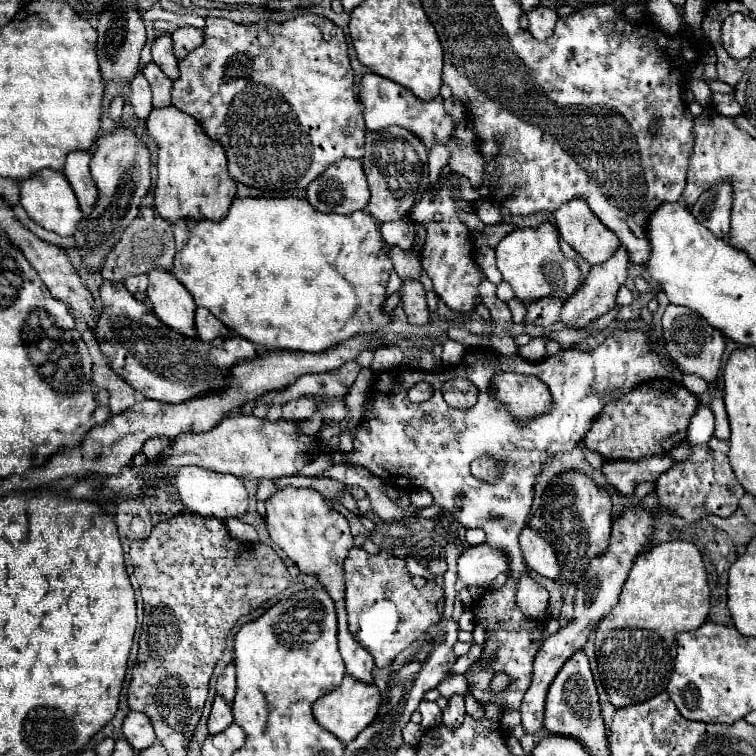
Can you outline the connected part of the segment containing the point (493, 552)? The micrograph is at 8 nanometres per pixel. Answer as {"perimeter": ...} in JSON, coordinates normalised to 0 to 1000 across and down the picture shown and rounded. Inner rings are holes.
{"perimeter":[[[648,720],[624,722],[606,738],[606,762],[616,775],[646,775],[659,759],[675,757],[675,738]]]}

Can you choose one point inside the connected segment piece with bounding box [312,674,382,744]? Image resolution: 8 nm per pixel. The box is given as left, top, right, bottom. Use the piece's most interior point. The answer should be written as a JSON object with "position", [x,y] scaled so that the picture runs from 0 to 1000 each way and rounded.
{"position":[462,938]}

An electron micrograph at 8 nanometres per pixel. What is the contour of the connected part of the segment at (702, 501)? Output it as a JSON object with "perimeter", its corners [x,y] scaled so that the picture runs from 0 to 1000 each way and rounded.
{"perimeter":[[[939,579],[931,587],[913,587],[913,603],[878,624],[868,640],[868,656],[876,669],[889,672],[907,690],[921,690],[931,683],[968,683],[976,672],[979,659],[984,656],[984,646],[974,635],[966,611],[963,611],[963,585]]]}

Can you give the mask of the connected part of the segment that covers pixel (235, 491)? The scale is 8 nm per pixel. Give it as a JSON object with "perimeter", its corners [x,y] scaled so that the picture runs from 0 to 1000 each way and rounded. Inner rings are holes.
{"perimeter":[[[249,616],[249,619],[238,619],[230,643],[235,646],[241,667],[254,677],[262,677],[265,683],[286,683],[296,688],[296,685],[317,685],[328,677],[328,651],[317,632]]]}

